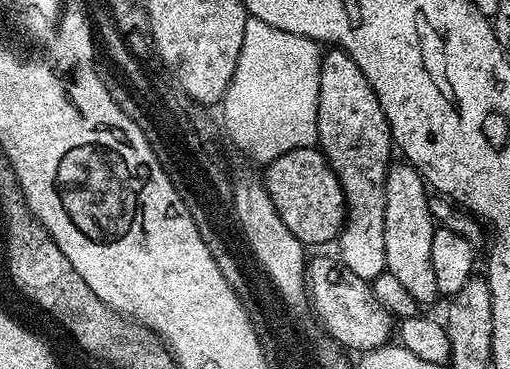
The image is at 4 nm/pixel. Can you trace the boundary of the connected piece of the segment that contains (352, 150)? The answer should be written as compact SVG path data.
M336 48L324 51L321 59L321 75L319 76L319 104L318 104L318 134L317 146L329 162L329 167L335 172L339 184L345 193L345 224L341 227L336 239L336 253L339 261L355 276L372 280L383 272L385 268L385 249L383 248L383 228L385 227L385 176L391 165L389 153L394 153L393 139L389 137L387 116L383 116L383 108L371 88L367 84L367 76L359 72L359 64L351 60L347 52Z

